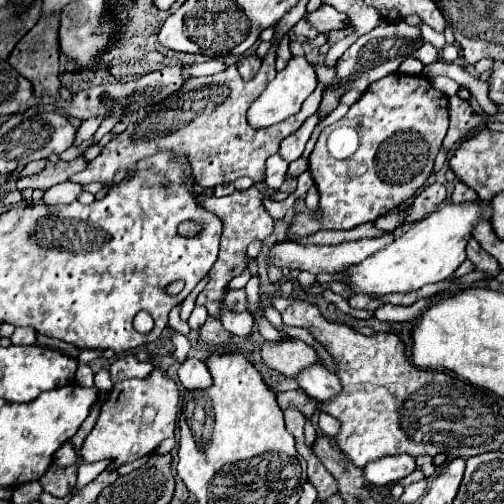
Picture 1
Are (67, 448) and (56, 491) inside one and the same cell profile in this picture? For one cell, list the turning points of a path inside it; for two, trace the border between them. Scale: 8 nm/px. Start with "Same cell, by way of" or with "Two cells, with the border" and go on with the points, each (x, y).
Two cells, with the border (53, 464), (57, 465), (58, 467), (68, 467), (70, 465), (78, 464)

